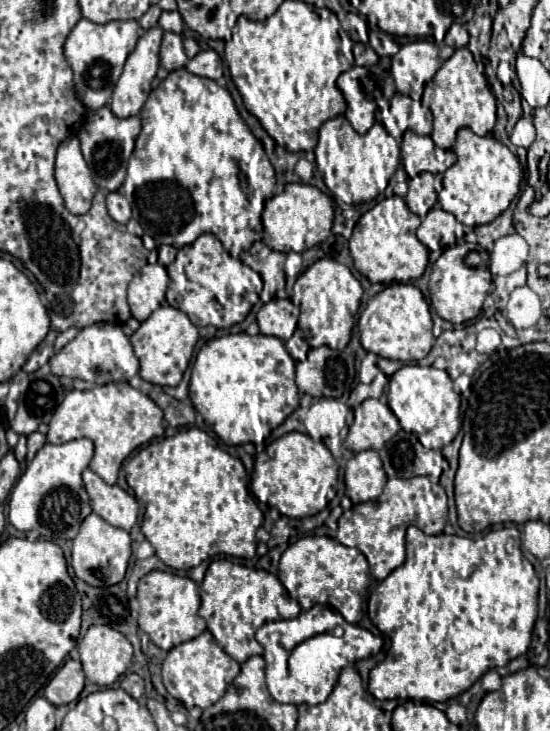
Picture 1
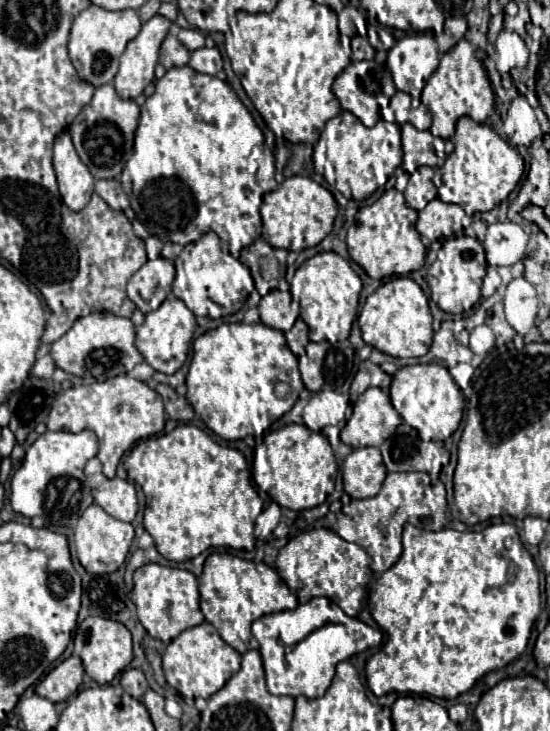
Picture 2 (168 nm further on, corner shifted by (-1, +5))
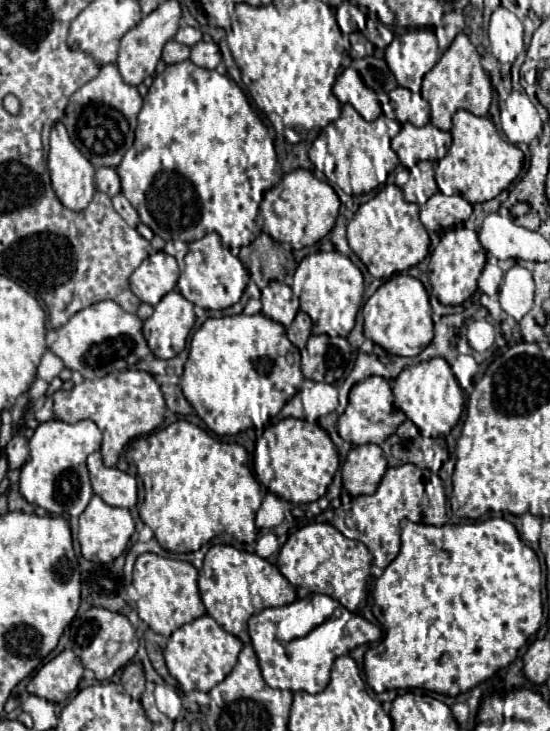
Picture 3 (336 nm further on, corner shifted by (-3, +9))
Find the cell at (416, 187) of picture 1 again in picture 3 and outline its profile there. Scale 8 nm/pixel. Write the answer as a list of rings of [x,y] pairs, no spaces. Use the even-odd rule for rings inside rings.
[[[421,161],[411,169],[409,181],[403,185],[405,199],[415,205],[423,205],[431,195],[439,191],[435,183],[435,167],[431,161]]]

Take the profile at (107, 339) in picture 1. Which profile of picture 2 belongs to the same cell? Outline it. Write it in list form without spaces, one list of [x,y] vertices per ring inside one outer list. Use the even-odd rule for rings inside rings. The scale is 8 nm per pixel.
[[[95,311],[77,319],[73,327],[51,345],[51,357],[63,371],[95,381],[129,373],[137,363],[143,361],[143,355],[135,349],[135,327],[131,319],[117,317],[107,311]]]

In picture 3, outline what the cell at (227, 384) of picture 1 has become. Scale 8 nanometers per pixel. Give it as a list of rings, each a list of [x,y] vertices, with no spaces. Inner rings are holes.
[[[263,313],[257,315],[231,315],[219,319],[207,319],[193,335],[189,359],[181,375],[181,389],[187,401],[193,405],[197,415],[205,425],[217,435],[237,435],[249,427],[263,429],[265,423],[275,417],[283,405],[299,393],[301,383],[305,381],[301,373],[301,355],[299,349],[287,339],[285,327],[271,321]]]

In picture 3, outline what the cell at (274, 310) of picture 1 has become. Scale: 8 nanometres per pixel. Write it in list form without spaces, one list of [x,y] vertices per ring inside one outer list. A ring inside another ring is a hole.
[[[269,283],[263,291],[261,291],[261,303],[263,315],[267,315],[269,319],[289,327],[289,323],[295,319],[297,311],[299,311],[299,303],[293,297],[293,291],[289,285],[285,283]]]

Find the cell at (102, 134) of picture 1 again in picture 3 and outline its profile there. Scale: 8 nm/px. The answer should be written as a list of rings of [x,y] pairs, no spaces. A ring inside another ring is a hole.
[[[109,65],[109,67],[101,67],[99,75],[95,79],[91,79],[89,83],[85,83],[79,91],[73,93],[71,101],[69,101],[69,107],[65,111],[65,127],[69,131],[69,137],[73,139],[75,147],[93,163],[93,167],[119,167],[123,155],[131,149],[133,145],[133,139],[135,139],[135,127],[137,127],[137,113],[141,111],[141,95],[137,91],[137,87],[129,87],[115,65]]]

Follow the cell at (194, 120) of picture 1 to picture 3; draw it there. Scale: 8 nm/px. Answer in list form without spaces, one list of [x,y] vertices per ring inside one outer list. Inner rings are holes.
[[[183,61],[183,63],[175,63],[175,65],[167,65],[167,69],[163,73],[159,73],[151,87],[149,87],[149,93],[143,101],[143,107],[139,111],[139,117],[137,117],[139,125],[137,125],[137,131],[135,131],[135,143],[133,143],[133,153],[125,155],[125,159],[121,161],[121,167],[117,167],[117,173],[121,177],[121,193],[129,199],[129,203],[137,209],[139,213],[139,219],[141,223],[145,223],[155,235],[163,237],[165,241],[169,239],[179,239],[179,241],[185,241],[185,243],[191,243],[191,241],[197,241],[201,239],[205,233],[209,231],[215,231],[221,235],[221,241],[225,247],[229,247],[233,251],[233,255],[239,255],[239,249],[243,245],[249,245],[251,241],[255,241],[259,235],[261,235],[261,229],[263,229],[263,223],[259,219],[259,205],[261,205],[261,199],[263,199],[263,193],[271,187],[275,187],[279,181],[281,181],[281,167],[277,163],[277,155],[275,155],[275,149],[273,149],[273,139],[269,137],[267,133],[267,127],[263,125],[263,121],[253,113],[251,105],[249,105],[249,99],[245,97],[245,93],[241,91],[241,87],[227,75],[219,75],[217,71],[209,71],[209,69],[201,69],[197,67],[195,63],[191,61]]]

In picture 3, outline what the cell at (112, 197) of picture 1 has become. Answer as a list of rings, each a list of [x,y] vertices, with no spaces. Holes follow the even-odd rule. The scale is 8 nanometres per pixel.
[[[101,167],[95,171],[95,183],[97,189],[109,197],[115,197],[121,193],[121,179],[113,167]]]

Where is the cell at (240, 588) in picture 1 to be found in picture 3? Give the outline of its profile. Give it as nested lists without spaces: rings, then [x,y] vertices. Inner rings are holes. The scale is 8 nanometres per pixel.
[[[213,545],[207,551],[199,571],[199,591],[207,613],[243,643],[251,643],[247,633],[247,621],[251,615],[267,607],[281,607],[297,601],[293,585],[281,575],[281,571],[277,571],[275,565],[255,553],[239,551],[231,545]]]

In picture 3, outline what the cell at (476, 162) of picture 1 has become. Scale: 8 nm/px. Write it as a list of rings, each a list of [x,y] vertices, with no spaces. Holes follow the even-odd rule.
[[[457,111],[451,127],[453,143],[445,159],[437,163],[435,181],[443,195],[461,195],[471,205],[495,199],[505,191],[523,167],[523,151],[513,143],[501,139],[495,125],[487,117],[477,117],[469,111]]]

